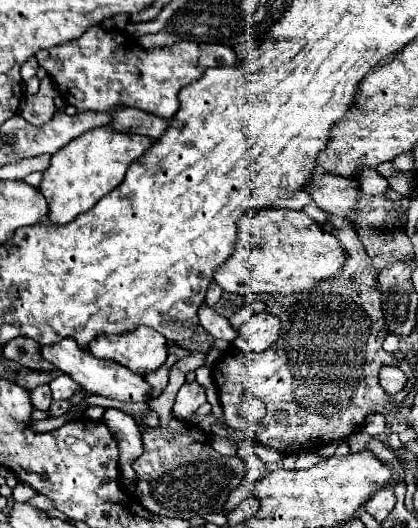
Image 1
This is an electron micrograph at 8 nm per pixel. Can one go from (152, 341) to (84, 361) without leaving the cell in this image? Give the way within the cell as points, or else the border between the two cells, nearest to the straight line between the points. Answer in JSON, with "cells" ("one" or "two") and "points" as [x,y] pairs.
{"cells":"two","points":[[88,348],[88,350],[93,355],[120,363],[121,365],[128,367],[131,371],[134,371],[135,373],[138,373],[139,375],[143,376]]}

